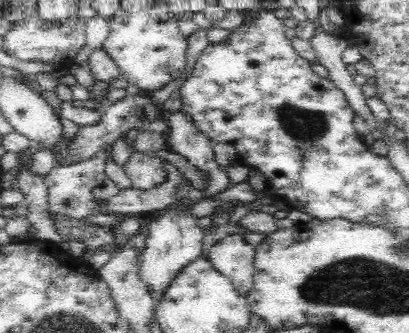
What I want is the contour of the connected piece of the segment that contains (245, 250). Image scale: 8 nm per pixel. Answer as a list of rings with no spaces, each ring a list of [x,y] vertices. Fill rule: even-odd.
[[[233,233],[223,237],[209,248],[208,257],[211,266],[224,275],[232,286],[245,296],[252,288],[255,247],[245,240],[245,233]]]

